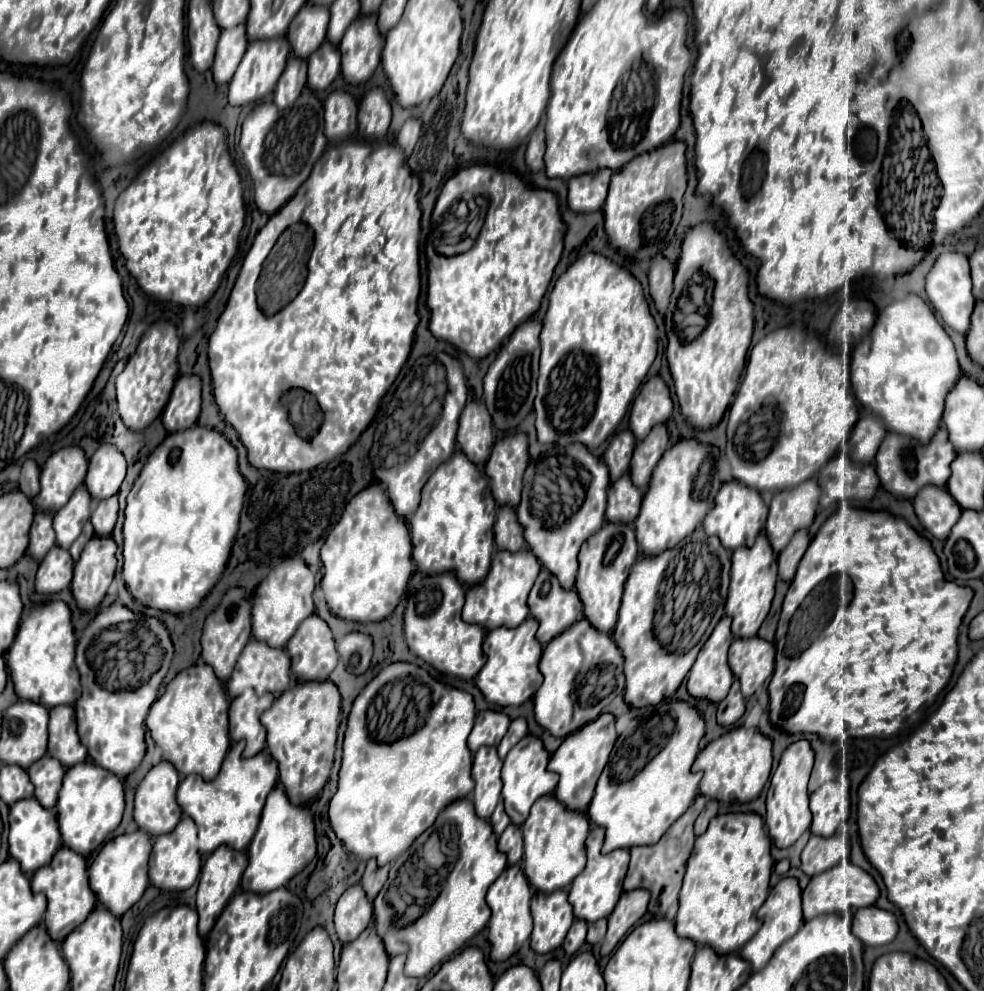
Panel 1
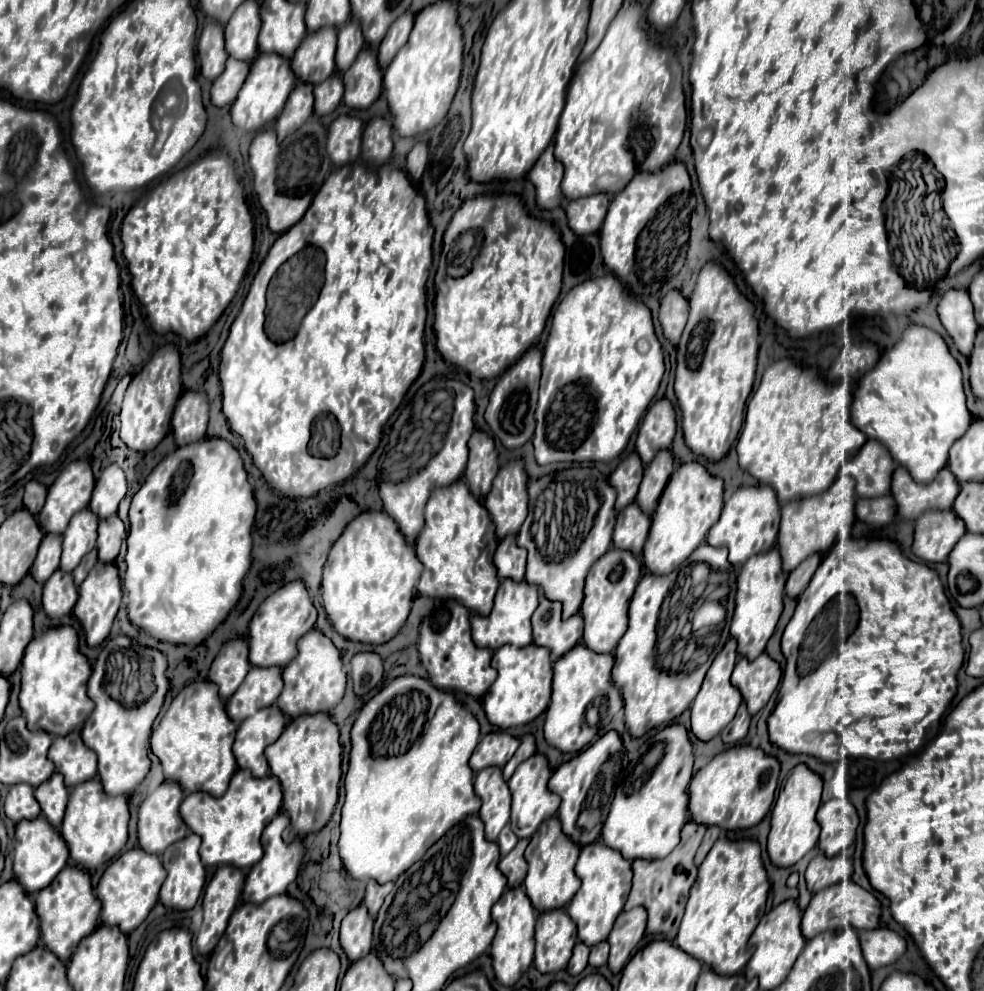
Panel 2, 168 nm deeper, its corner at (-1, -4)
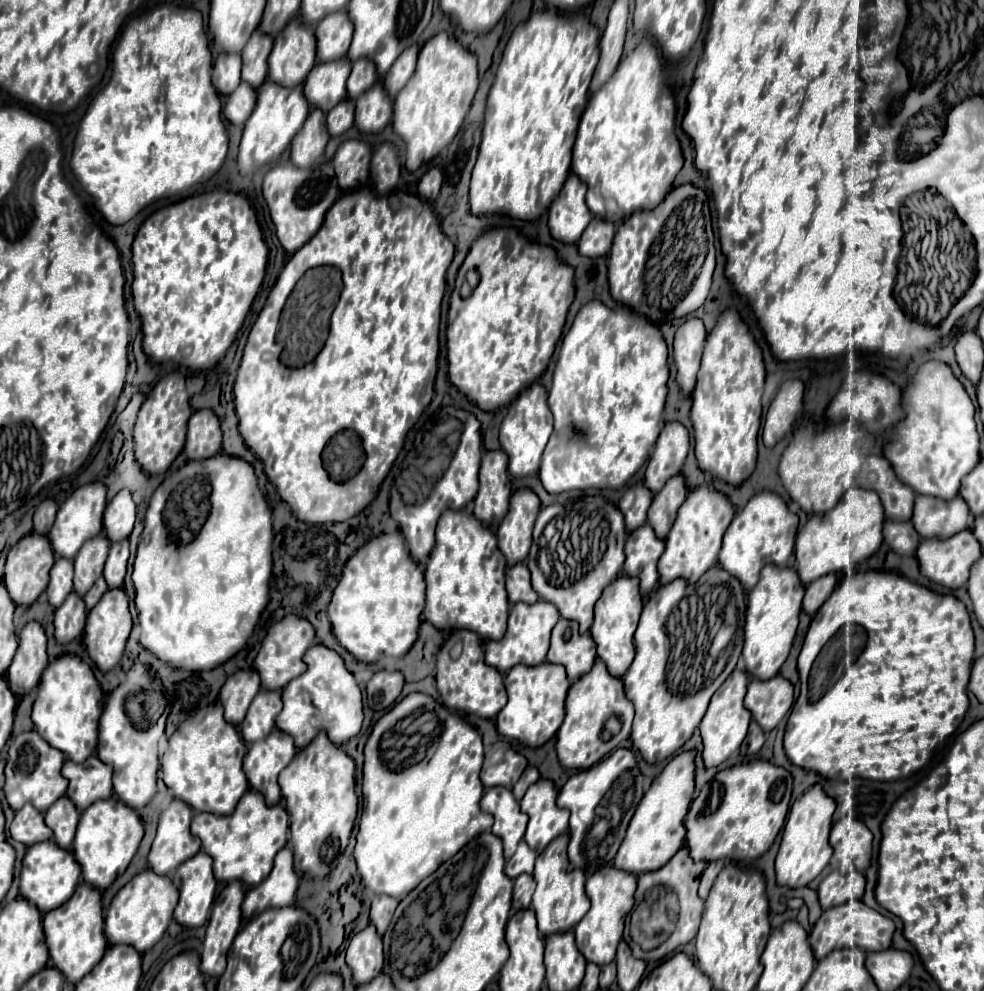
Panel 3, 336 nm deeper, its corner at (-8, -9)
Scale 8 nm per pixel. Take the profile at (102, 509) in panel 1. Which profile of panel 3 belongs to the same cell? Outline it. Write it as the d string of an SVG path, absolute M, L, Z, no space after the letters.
M129 540L113 542L109 556L107 556L107 562L105 562L105 570L103 570L103 576L109 584L109 588L123 586L123 578L125 578L125 570L127 570L127 558L129 558Z

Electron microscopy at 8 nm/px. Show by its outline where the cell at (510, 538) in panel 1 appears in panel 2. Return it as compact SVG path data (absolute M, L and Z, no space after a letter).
M504 537L494 553L494 567L498 577L524 581L526 571L526 549L516 545L516 537Z

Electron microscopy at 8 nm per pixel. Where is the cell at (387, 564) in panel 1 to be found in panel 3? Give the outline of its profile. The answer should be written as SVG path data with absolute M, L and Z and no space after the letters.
M399 530L383 532L357 548L343 566L329 604L329 620L339 644L359 662L377 662L383 656L401 658L417 640L425 606L423 568L415 562Z

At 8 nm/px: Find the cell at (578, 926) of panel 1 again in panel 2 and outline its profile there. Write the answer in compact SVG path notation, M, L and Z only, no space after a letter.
M578 941L576 947L574 947L574 955L572 955L570 963L568 963L568 973L570 975L578 975L578 973L582 973L586 969L586 965L588 965L588 953L590 953L590 949L584 943Z

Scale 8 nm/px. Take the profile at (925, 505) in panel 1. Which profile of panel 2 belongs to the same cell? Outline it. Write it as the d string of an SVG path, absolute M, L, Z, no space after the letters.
M930 511L918 517L914 553L930 563L946 563L950 551L966 533L964 521L954 511Z

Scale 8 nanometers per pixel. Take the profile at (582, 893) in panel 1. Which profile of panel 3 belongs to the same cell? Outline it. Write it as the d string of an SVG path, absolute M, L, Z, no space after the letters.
M603 866L587 878L585 890L589 894L591 908L581 918L581 922L573 928L573 934L575 934L577 948L581 950L581 954L589 962L595 962L597 966L603 966L603 964L609 964L615 958L617 944L623 936L625 918L627 918L627 914L631 912L631 908L635 904L637 878L635 878L635 874L629 874L625 870L617 870L613 866Z

